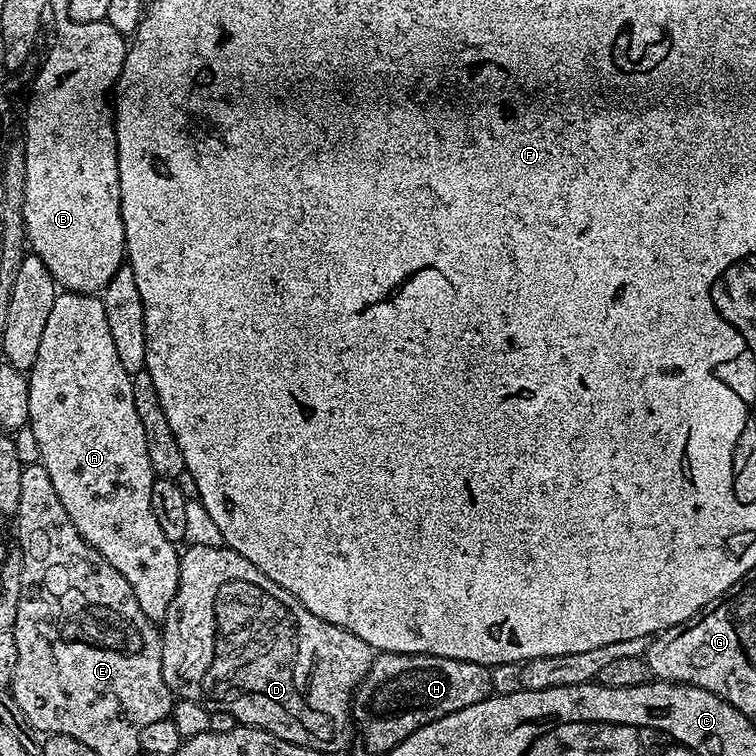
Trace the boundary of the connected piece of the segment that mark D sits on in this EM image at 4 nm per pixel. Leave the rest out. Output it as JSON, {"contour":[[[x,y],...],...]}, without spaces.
{"contour":[[[194,544],[185,549],[180,552],[180,577],[176,597],[168,615],[162,621],[162,678],[169,690],[181,700],[196,702],[213,712],[225,711],[227,714],[232,714],[241,725],[272,732],[291,744],[313,748],[317,754],[340,752],[343,748],[350,747],[352,736],[354,740],[352,698],[356,695],[356,687],[366,678],[370,670],[374,659],[373,648],[362,642],[362,638],[310,614],[310,610],[306,610],[306,606],[302,606],[302,602],[298,602],[294,594],[282,590],[278,582],[270,582],[270,578],[266,578],[266,574],[262,574],[258,566],[246,562],[246,558],[242,558],[242,554],[238,554],[233,548],[227,546],[207,548]]]}

